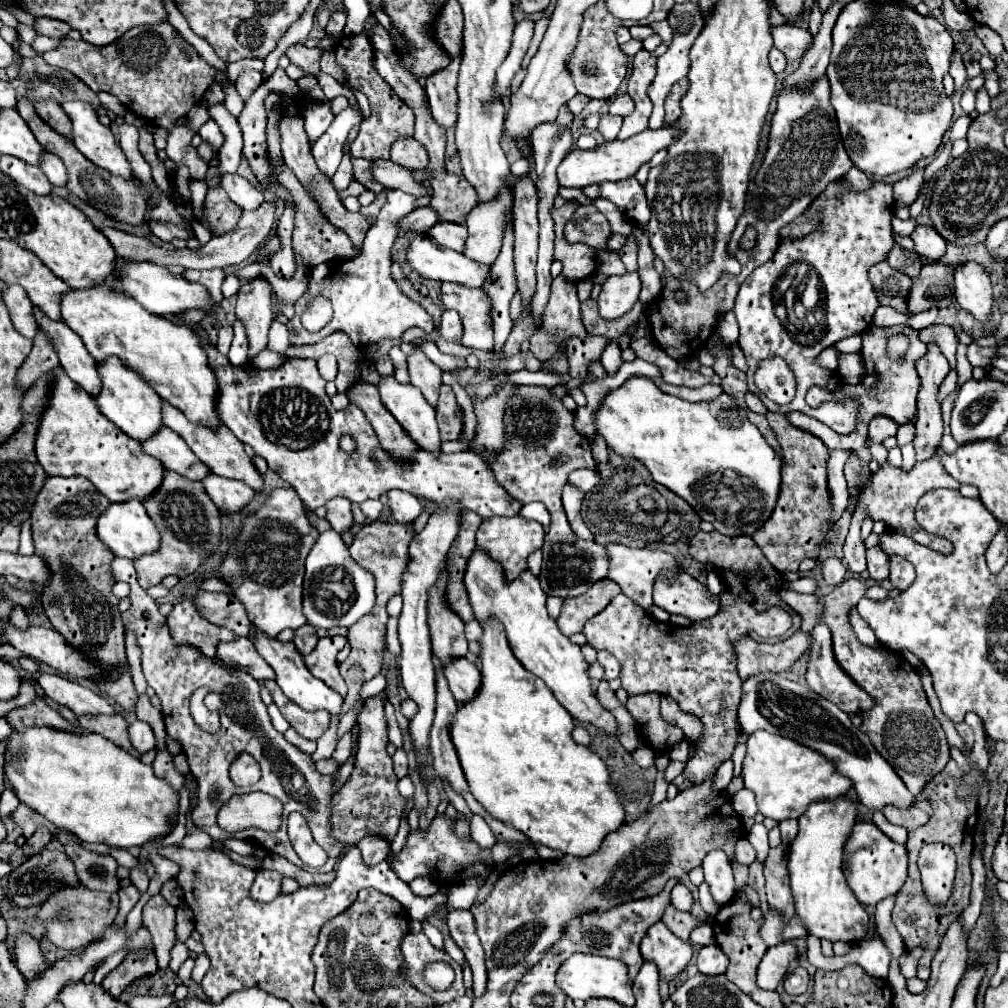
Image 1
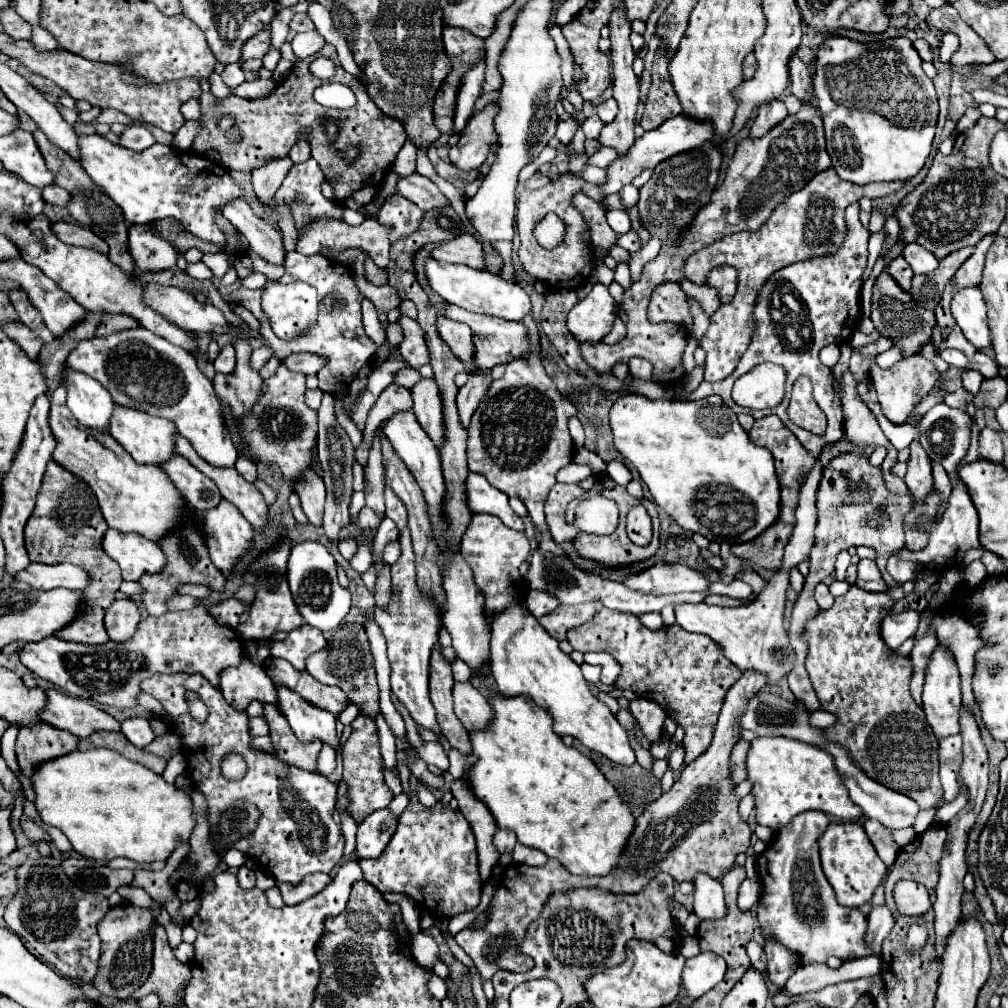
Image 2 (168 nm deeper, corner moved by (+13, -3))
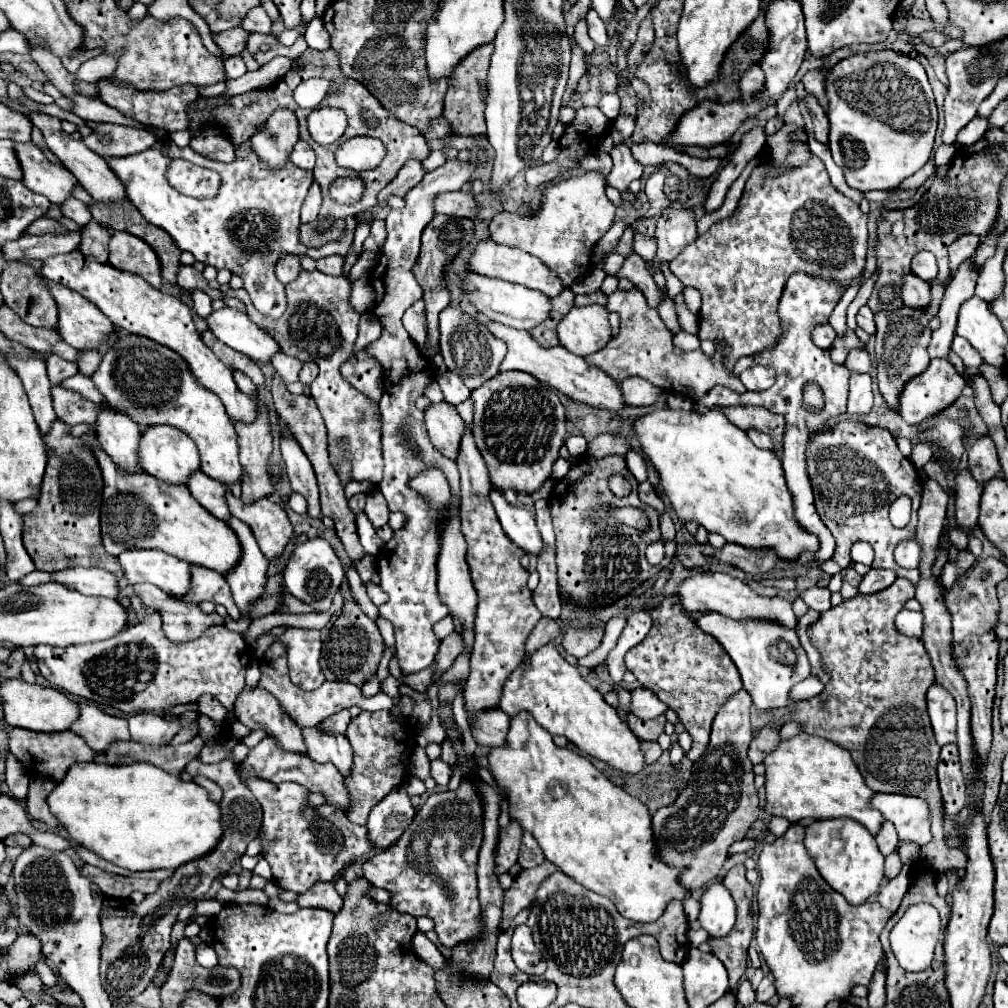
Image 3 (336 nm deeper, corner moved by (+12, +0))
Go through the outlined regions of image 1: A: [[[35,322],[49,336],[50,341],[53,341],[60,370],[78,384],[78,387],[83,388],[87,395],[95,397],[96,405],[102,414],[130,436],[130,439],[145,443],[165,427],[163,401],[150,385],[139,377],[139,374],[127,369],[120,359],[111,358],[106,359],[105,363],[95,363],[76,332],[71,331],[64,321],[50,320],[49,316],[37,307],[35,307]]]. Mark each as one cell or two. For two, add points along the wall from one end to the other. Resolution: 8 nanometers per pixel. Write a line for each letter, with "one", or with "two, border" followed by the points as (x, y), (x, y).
A: two, border (97, 363), (96, 368), (101, 379), (101, 389), (95, 397)

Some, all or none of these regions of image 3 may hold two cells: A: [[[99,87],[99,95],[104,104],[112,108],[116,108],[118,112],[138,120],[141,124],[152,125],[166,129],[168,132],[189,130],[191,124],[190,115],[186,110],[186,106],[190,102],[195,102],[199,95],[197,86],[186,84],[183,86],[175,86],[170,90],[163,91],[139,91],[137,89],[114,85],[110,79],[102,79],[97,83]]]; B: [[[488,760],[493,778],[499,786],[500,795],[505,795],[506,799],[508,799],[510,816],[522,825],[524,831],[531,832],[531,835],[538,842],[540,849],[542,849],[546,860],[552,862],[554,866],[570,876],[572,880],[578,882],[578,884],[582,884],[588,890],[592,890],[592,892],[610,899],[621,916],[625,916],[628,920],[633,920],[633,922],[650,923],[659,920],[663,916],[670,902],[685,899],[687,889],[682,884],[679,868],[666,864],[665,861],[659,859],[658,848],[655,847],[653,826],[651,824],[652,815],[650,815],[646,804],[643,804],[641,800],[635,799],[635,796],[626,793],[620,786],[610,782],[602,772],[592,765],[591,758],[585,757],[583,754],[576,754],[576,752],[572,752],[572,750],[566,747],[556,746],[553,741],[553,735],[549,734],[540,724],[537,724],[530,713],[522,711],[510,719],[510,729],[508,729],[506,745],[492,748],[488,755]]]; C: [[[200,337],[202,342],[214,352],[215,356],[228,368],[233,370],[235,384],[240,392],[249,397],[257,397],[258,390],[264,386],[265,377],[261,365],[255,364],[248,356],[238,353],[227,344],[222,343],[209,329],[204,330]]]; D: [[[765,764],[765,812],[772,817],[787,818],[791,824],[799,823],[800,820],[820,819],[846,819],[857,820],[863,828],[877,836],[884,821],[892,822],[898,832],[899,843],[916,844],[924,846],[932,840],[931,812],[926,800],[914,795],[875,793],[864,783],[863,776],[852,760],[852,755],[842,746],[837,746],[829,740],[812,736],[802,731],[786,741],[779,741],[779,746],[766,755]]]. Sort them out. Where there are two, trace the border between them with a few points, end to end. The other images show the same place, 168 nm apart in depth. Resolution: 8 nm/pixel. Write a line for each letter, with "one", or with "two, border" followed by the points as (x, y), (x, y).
A: one
B: one
C: two, border (233, 371), (242, 371), (259, 387)
D: two, border (875, 793), (870, 803), (885, 820)

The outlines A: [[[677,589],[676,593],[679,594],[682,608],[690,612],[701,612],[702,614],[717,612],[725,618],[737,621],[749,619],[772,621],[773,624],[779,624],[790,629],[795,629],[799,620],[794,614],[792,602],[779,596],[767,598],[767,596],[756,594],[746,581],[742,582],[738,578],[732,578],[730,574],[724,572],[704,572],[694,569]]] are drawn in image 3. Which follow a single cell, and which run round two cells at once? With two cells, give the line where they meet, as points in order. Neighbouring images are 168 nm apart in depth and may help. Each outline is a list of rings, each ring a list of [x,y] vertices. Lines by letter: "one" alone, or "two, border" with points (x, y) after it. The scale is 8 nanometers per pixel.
A: one

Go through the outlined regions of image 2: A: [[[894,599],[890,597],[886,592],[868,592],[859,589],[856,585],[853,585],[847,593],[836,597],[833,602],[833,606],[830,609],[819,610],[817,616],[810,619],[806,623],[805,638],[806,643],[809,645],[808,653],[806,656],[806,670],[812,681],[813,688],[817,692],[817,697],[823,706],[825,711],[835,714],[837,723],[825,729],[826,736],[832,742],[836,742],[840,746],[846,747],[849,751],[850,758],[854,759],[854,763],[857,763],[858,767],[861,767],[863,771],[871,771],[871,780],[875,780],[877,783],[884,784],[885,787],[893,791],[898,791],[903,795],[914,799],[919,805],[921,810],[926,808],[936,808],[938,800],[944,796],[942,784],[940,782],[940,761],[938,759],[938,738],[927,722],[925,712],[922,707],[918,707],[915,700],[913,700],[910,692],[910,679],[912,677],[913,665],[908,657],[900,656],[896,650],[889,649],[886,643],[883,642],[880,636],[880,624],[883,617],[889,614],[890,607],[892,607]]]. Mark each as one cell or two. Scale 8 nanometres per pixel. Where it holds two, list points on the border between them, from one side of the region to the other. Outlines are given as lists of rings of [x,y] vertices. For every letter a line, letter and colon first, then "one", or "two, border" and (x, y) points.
A: one

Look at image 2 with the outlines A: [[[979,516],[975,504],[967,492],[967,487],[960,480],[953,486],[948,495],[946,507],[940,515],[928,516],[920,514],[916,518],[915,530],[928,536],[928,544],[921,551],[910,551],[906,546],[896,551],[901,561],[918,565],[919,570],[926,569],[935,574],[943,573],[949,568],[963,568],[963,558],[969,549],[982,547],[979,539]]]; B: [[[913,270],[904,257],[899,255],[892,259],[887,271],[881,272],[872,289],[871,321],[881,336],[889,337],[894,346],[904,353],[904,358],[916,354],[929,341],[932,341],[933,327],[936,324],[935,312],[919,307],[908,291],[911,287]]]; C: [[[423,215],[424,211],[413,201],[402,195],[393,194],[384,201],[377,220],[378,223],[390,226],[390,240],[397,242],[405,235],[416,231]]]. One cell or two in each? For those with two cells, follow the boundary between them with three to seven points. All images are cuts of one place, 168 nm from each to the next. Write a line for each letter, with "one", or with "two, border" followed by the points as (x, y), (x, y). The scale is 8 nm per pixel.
A: one
B: two, border (887, 271), (896, 282), (907, 292)
C: one

